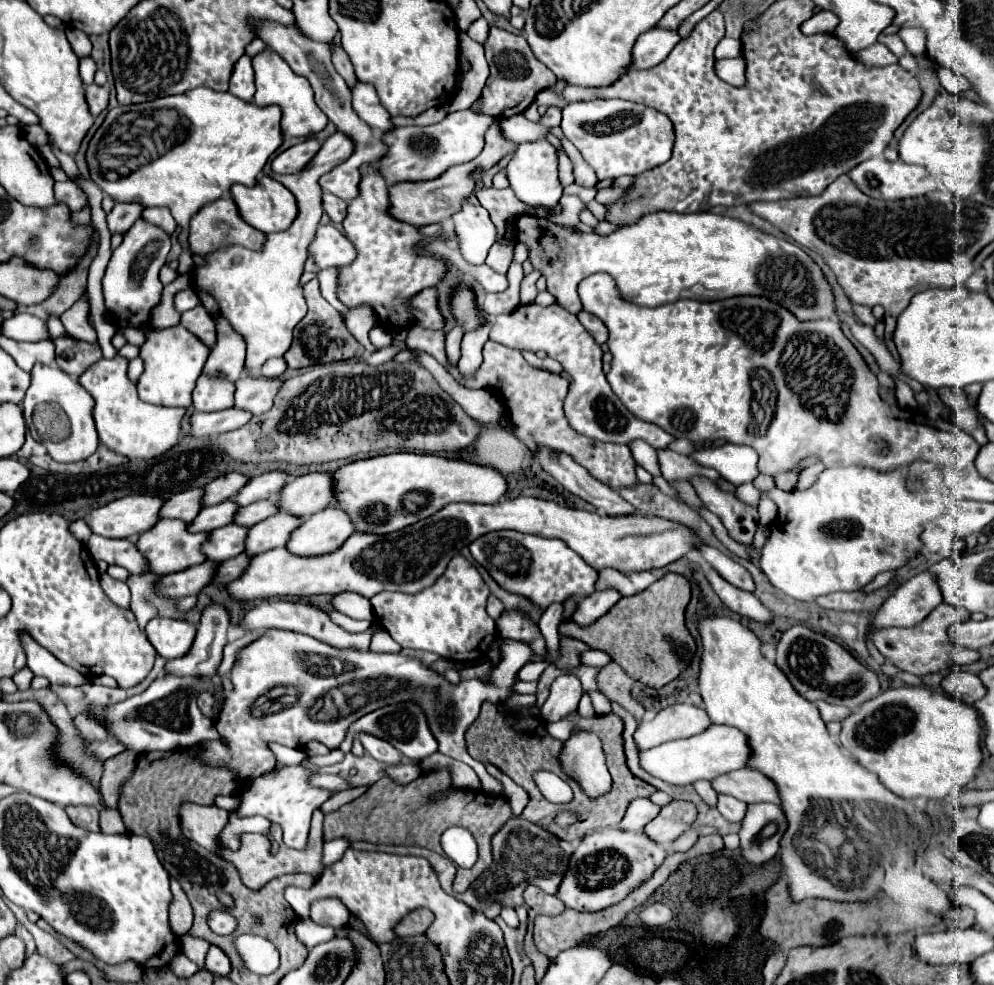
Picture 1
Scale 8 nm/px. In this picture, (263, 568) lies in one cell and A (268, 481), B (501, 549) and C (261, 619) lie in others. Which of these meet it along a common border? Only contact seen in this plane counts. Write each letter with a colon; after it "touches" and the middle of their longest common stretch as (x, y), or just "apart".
A: apart
B: touches (542, 536)
C: touches (272, 598)

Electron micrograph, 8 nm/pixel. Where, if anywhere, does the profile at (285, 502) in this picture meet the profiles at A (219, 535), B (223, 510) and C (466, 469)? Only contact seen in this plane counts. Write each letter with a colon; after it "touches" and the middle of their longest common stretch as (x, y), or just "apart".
A: apart
B: apart
C: touches (334, 488)

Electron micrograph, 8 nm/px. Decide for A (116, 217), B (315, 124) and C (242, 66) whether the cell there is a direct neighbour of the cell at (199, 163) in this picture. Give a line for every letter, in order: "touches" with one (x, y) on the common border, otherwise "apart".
A: touches (132, 201)
B: touches (281, 112)
C: touches (238, 96)

